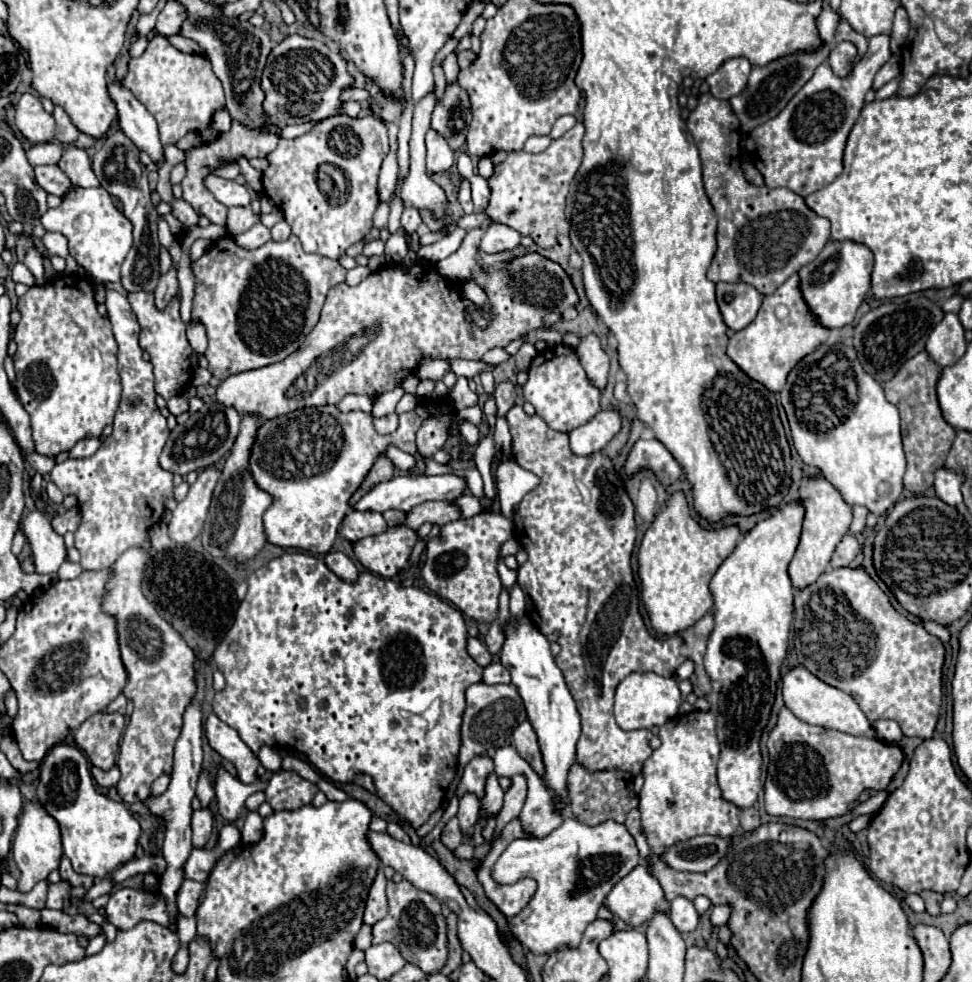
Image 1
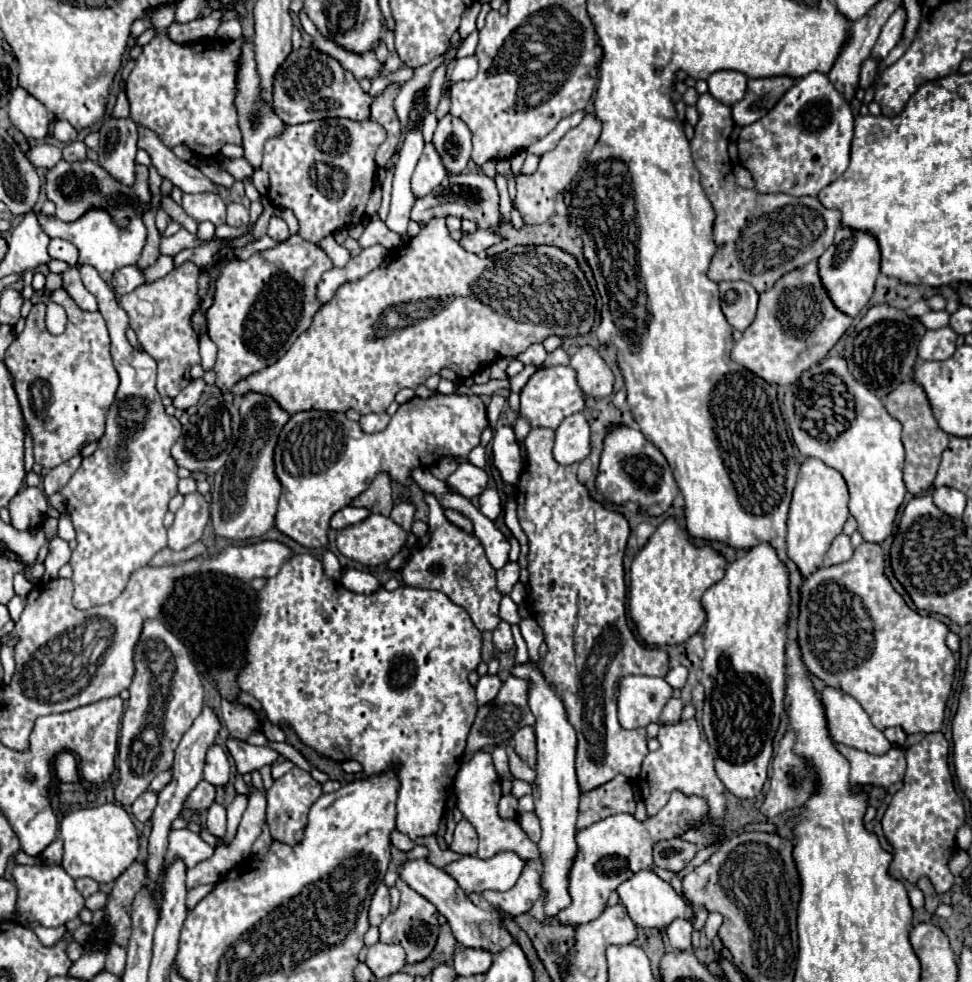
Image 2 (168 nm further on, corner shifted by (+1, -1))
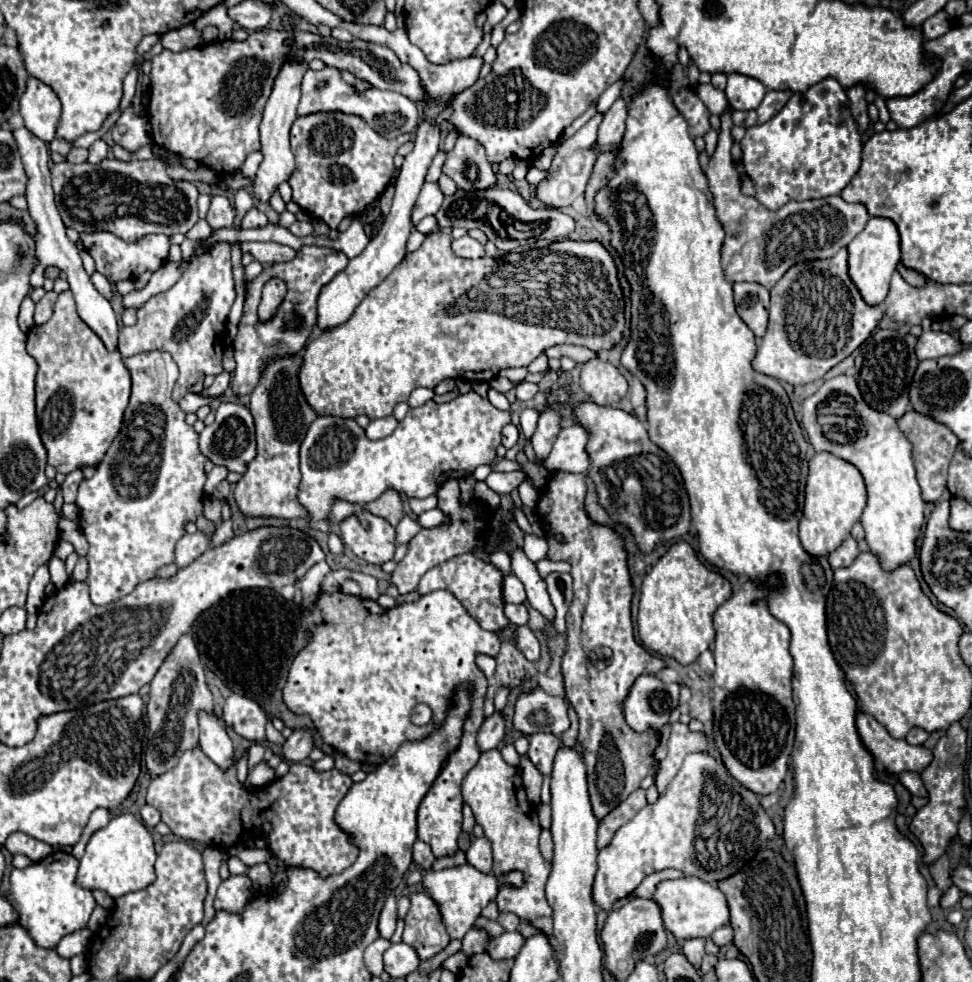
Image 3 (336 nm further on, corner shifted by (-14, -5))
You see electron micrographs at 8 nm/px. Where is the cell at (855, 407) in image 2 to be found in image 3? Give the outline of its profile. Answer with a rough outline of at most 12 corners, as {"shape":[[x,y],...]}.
{"shape":[[841,374],[803,402],[815,452],[861,472],[887,570],[925,520],[911,442]]}

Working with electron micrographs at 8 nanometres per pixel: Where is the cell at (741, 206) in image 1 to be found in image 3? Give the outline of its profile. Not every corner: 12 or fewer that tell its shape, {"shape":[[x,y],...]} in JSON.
{"shape":[[731,108],[705,170],[731,284],[773,288],[865,228],[841,196],[767,210],[741,192]]}

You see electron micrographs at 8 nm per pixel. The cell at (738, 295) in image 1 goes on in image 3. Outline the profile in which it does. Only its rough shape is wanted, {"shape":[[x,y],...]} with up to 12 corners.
{"shape":[[755,282],[733,284],[741,320],[763,336],[769,290]]}

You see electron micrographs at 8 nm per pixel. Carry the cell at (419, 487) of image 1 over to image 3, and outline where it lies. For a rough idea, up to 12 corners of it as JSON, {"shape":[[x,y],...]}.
{"shape":[[491,472],[485,484],[497,494],[515,490],[525,472]]}

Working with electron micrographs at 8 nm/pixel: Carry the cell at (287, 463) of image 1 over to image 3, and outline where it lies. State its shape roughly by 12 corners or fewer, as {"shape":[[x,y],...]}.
{"shape":[[477,392],[409,408],[369,440],[317,416],[297,500],[329,532],[335,500],[427,498],[495,462],[509,412]]}

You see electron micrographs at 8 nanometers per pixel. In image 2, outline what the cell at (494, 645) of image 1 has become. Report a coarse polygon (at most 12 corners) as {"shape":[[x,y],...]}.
{"shape":[[500,622],[494,646],[500,652],[516,648],[508,622]]}

